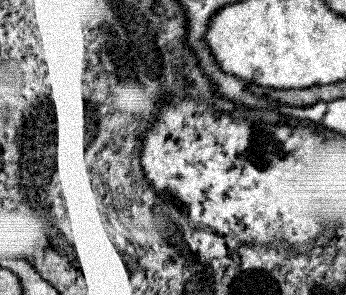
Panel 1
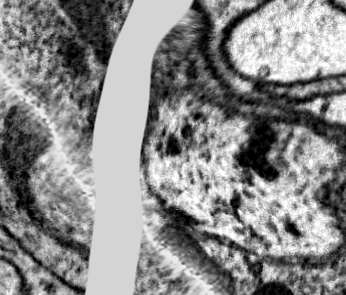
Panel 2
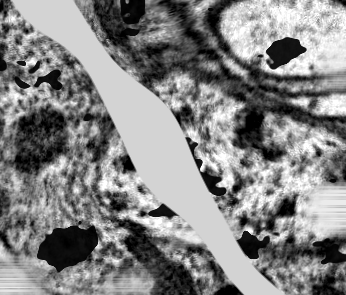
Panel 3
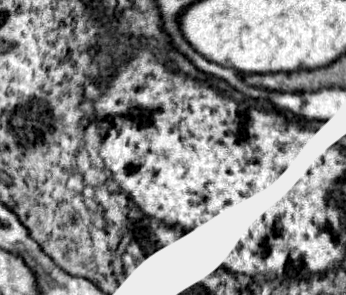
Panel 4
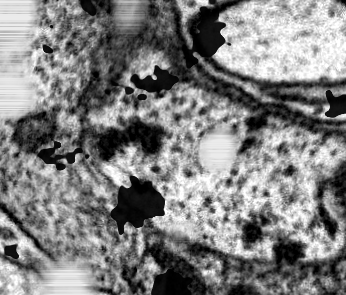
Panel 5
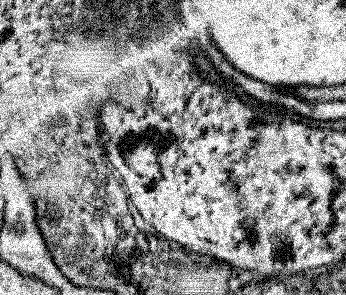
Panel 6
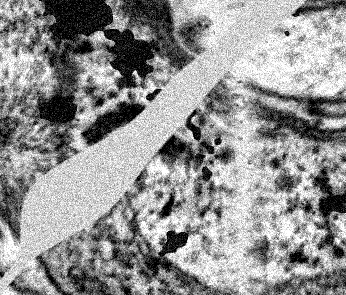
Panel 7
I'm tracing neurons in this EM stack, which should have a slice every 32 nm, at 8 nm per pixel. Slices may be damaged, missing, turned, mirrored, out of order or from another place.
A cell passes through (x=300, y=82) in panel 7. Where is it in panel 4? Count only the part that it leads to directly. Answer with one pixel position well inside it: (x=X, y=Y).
(x=273, y=19)

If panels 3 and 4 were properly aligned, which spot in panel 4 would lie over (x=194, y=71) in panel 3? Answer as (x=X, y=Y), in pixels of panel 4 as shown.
(x=168, y=71)

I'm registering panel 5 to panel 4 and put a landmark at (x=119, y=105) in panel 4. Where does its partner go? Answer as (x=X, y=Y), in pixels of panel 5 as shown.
(x=120, y=125)

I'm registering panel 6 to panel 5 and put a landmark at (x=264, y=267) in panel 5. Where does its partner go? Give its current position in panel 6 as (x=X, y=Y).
(x=262, y=271)

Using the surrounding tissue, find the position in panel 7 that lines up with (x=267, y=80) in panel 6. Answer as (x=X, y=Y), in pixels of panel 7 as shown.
(x=278, y=94)

